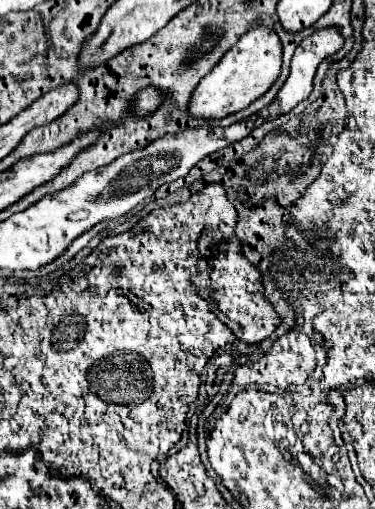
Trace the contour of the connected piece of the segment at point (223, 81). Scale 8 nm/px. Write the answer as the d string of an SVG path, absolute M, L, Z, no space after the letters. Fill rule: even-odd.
M253 27L249 29L243 39L231 47L217 69L205 75L189 99L189 115L197 119L223 119L231 113L237 113L251 105L257 97L261 97L279 77L281 71L281 41L273 33L271 27Z

